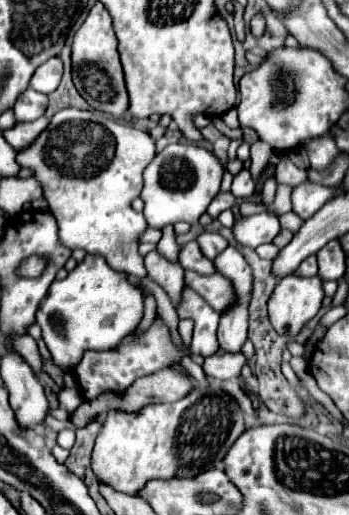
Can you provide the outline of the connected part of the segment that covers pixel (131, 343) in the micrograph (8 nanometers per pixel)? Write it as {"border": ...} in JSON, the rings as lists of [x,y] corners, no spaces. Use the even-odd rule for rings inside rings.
{"border":[[[155,320],[143,336],[137,338],[135,334],[129,334],[113,350],[107,350],[107,352],[89,350],[89,352],[85,352],[83,360],[75,366],[75,374],[77,374],[79,388],[81,388],[83,396],[95,398],[97,394],[101,394],[105,390],[125,390],[137,378],[147,376],[147,374],[155,374],[157,370],[167,368],[169,362],[179,362],[179,360],[181,360],[181,352],[175,348],[173,342],[167,342],[167,326],[159,320]]]}

